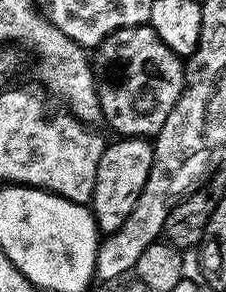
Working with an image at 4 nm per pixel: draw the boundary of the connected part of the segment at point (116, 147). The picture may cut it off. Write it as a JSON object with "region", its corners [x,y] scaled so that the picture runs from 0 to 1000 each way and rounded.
{"region":[[[531,466],[460,507],[447,558],[429,558],[429,627],[412,627],[412,668],[394,712],[420,743],[420,781],[469,805],[518,791],[553,750],[571,750],[571,723],[606,709],[606,682],[624,682],[624,654],[642,640],[642,613],[659,613],[659,586],[677,572],[681,493],[628,469]]]}

